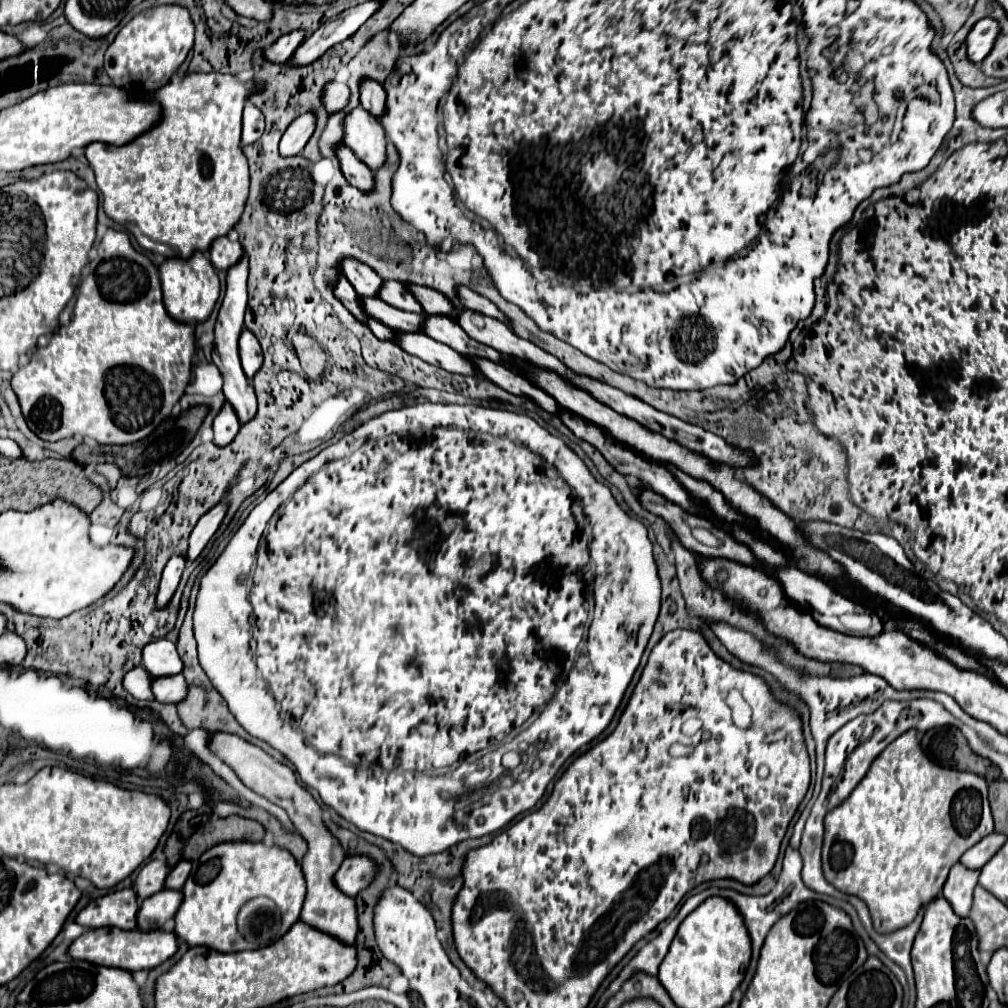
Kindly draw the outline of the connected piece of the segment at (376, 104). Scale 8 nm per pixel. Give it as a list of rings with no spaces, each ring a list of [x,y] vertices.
[[[366,80],[360,82],[360,106],[368,110],[372,116],[384,114],[384,102],[386,102],[386,92],[382,84]]]

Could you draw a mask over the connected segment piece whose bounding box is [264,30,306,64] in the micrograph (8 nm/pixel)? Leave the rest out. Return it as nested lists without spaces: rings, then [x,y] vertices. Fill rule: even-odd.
[[[294,30],[294,32],[280,36],[272,46],[264,48],[264,60],[274,62],[274,64],[286,64],[290,56],[294,54],[294,50],[302,44],[304,34],[306,34],[304,30]]]

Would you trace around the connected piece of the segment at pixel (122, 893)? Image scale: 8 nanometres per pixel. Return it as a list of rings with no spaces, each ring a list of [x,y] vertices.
[[[128,888],[92,900],[76,916],[76,922],[88,928],[116,926],[122,930],[134,930],[138,926],[136,916],[138,916],[138,896],[132,888]]]

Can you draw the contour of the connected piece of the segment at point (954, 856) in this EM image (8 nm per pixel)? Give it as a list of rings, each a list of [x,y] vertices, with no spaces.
[[[908,730],[908,734],[902,734],[896,742],[892,742],[892,746],[888,746],[884,750],[884,754],[880,754],[876,758],[876,762],[872,762],[872,770],[864,776],[864,782],[860,782],[860,786],[856,786],[856,790],[852,790],[852,794],[840,806],[836,806],[836,810],[826,814],[824,829],[824,848],[822,848],[822,870],[824,870],[824,876],[838,890],[862,898],[868,904],[868,908],[870,908],[870,914],[872,914],[872,920],[874,920],[874,928],[880,934],[888,934],[892,930],[908,926],[916,918],[920,906],[928,904],[942,890],[952,864],[958,862],[960,856],[968,848],[972,848],[976,842],[980,842],[984,836],[988,836],[994,830],[994,822],[992,822],[992,814],[990,814],[990,804],[988,804],[988,782],[986,782],[986,778],[980,778],[978,774],[960,772],[960,770],[954,770],[954,768],[934,764],[924,754],[924,750],[920,746],[920,740],[916,736],[916,730]]]

